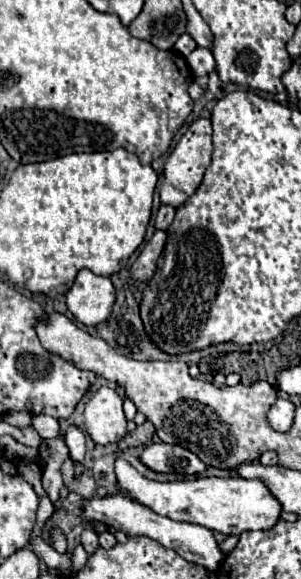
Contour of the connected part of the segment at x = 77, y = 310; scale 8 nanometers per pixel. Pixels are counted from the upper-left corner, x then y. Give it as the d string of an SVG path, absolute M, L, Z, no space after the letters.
M81 269L73 287L65 295L67 309L83 325L99 325L109 319L115 303L115 289L109 277L95 275L89 269Z

